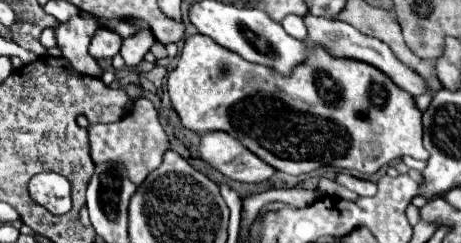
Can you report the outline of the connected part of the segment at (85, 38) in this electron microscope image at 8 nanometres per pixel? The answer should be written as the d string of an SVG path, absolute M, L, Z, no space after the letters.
M71 16L67 22L55 28L57 46L63 50L63 56L73 64L79 74L101 78L103 70L99 68L97 60L89 56L87 48L99 24L87 16Z

